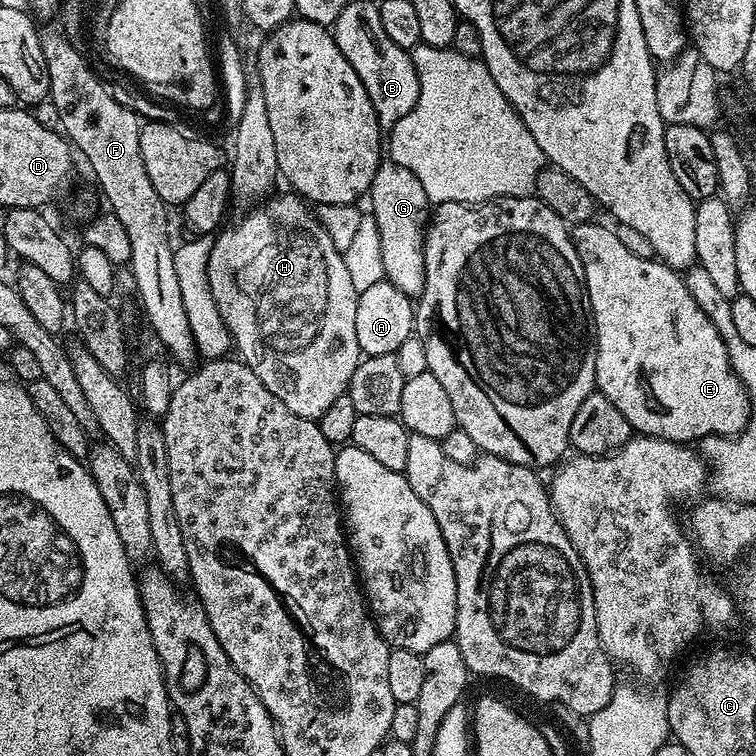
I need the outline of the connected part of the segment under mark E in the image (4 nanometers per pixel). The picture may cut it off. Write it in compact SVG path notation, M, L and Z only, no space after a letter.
M596 223L578 224L571 229L572 241L582 262L582 274L592 307L592 322L596 333L596 388L606 398L610 398L614 406L618 406L618 411L626 417L626 422L630 422L633 433L641 436L653 436L675 444L691 445L693 442L703 440L705 436L736 436L739 432L743 432L750 418L748 391L740 381L739 375L730 366L730 358L726 354L723 338L718 334L714 322L710 322L710 318L702 314L702 306L694 302L692 292L684 285L683 275L677 269L663 264L661 260L637 258L631 250L626 250L626 246L622 246L622 242L618 242L615 231L611 227L603 228Z

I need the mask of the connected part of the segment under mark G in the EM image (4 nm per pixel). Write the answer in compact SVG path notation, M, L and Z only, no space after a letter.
M391 158L381 159L374 174L370 189L372 214L381 235L382 266L384 279L388 280L402 294L418 298L426 282L426 262L424 261L424 237L430 219L430 201L422 182L406 166L398 166Z

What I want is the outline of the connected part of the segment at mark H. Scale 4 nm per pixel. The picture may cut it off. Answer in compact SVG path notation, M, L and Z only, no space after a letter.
M273 195L271 198L265 199L259 206L253 207L256 209L249 216L242 217L237 224L230 225L231 223L229 223L219 229L213 242L213 249L210 250L209 288L213 292L218 312L224 320L225 326L228 327L231 343L236 352L240 351L237 352L239 359L243 360L246 366L250 366L250 370L254 370L254 374L258 374L258 378L262 378L262 386L266 386L266 390L270 390L270 394L274 394L274 398L278 398L278 402L283 402L287 408L294 410L294 414L298 414L302 418L319 421L320 416L326 414L327 408L338 397L347 393L351 375L354 374L355 368L362 359L358 346L358 334L354 330L354 318L358 310L356 301L358 293L354 290L354 282L350 282L350 273L346 271L343 251L335 248L333 239L320 224L319 215L299 195L291 195Z

